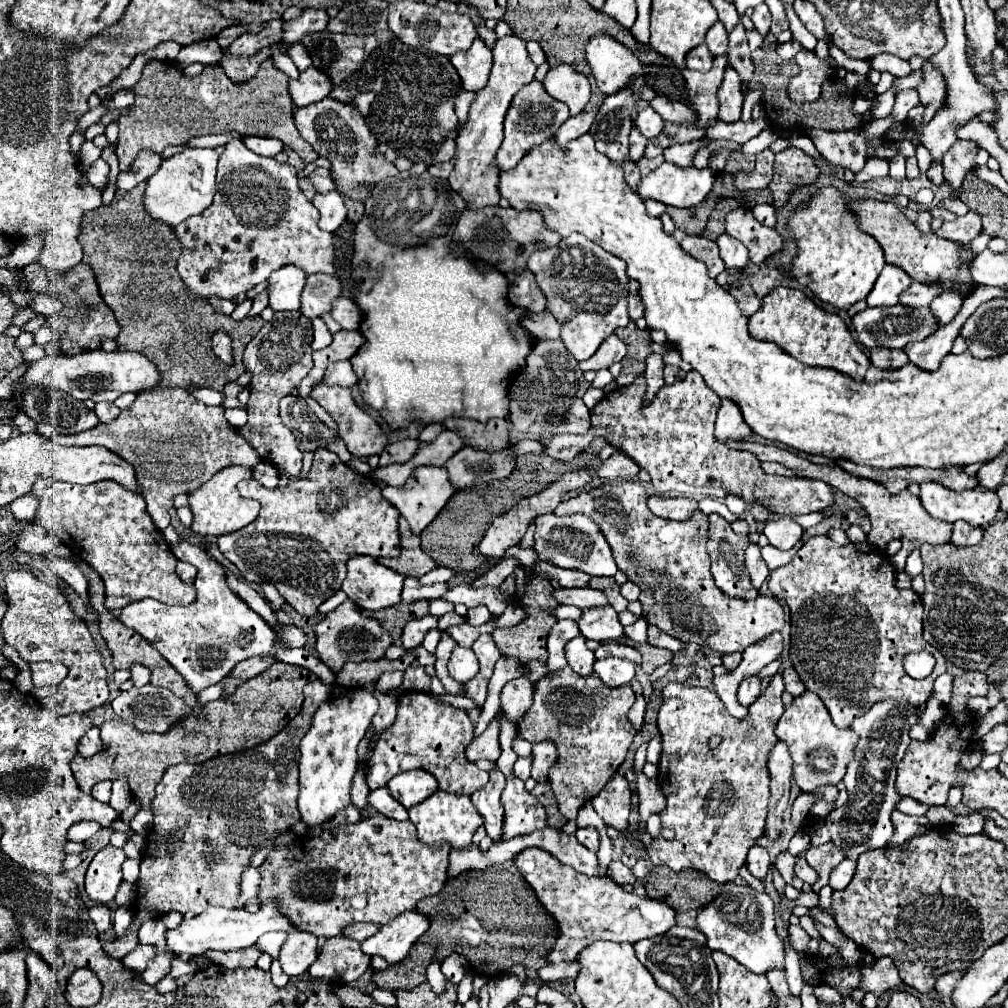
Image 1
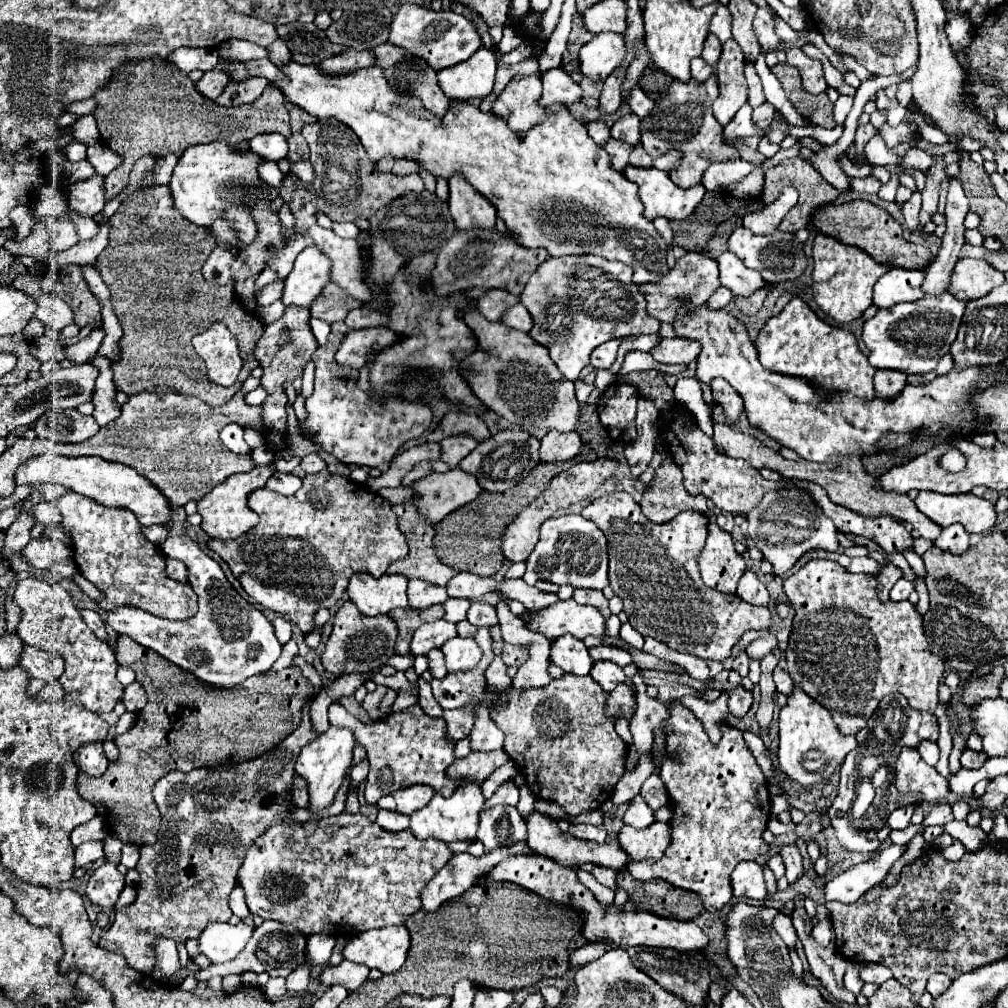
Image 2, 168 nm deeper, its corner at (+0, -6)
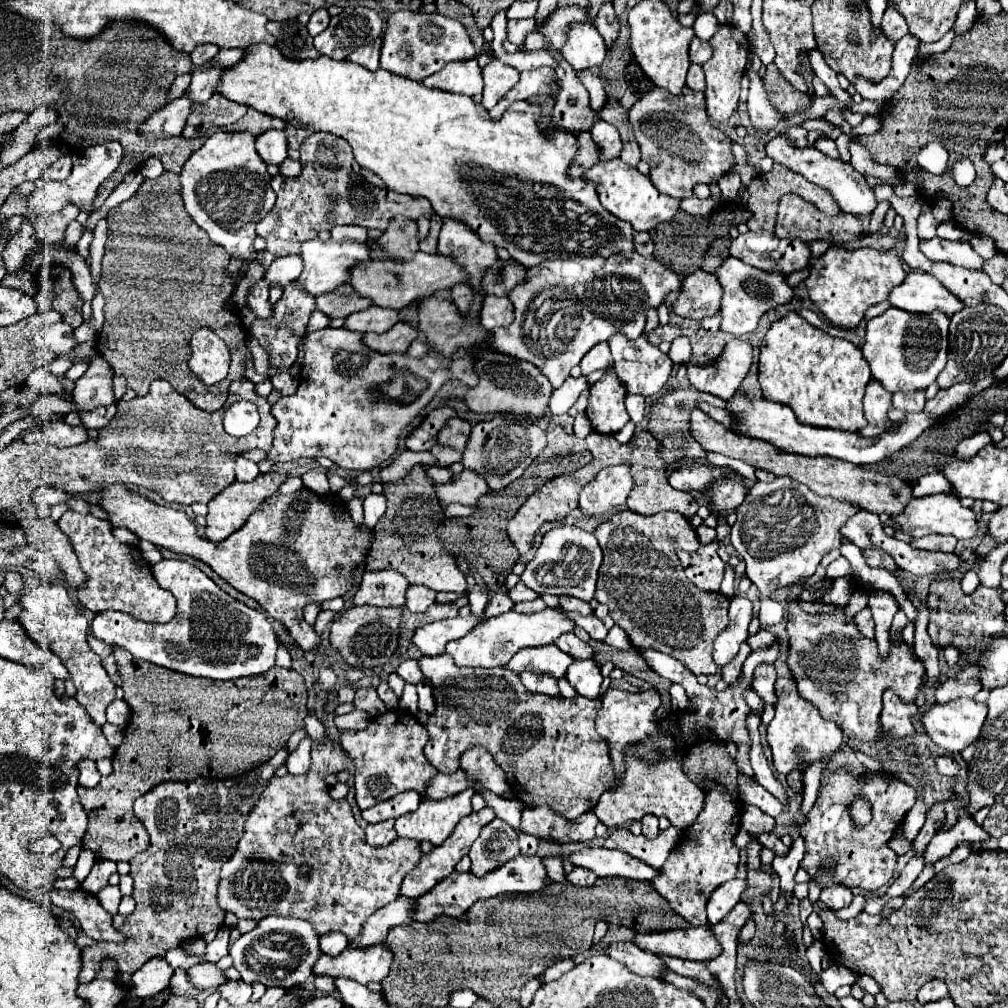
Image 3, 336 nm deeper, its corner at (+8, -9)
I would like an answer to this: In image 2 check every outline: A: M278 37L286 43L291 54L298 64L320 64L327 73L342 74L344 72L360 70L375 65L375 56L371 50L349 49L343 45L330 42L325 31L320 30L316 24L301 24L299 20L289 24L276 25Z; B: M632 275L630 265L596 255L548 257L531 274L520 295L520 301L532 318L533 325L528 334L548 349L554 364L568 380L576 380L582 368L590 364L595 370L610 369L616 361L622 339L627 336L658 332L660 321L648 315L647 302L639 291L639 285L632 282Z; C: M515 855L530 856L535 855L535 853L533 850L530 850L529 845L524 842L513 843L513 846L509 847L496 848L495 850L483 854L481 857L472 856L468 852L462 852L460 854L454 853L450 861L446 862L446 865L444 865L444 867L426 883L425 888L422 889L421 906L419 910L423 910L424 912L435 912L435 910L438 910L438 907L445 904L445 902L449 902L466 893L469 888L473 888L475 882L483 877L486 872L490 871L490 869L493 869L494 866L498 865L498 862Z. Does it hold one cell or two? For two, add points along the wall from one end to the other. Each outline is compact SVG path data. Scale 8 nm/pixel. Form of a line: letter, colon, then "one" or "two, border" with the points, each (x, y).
A: two, border (347, 49), (327, 57), (320, 64)
B: two, border (621, 339), (613, 338), (598, 345), (591, 352), (590, 363)
C: one

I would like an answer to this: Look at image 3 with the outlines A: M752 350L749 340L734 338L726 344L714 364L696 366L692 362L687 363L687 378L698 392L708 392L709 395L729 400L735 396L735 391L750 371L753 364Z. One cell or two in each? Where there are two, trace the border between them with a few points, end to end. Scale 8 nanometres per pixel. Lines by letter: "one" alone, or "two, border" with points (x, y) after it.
A: one

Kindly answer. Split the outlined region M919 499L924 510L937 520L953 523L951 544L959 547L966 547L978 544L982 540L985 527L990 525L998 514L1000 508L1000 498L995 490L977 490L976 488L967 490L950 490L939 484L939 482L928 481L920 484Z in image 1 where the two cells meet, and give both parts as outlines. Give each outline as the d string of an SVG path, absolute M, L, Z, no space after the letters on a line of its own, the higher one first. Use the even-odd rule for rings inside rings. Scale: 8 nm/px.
M939 482L920 484L919 499L924 510L937 520L953 523L965 520L972 526L987 527L1000 508L995 490L950 490Z
M965 520L953 522L951 544L956 544L959 547L966 547L978 544L982 540L985 532L985 527L972 526L966 523Z

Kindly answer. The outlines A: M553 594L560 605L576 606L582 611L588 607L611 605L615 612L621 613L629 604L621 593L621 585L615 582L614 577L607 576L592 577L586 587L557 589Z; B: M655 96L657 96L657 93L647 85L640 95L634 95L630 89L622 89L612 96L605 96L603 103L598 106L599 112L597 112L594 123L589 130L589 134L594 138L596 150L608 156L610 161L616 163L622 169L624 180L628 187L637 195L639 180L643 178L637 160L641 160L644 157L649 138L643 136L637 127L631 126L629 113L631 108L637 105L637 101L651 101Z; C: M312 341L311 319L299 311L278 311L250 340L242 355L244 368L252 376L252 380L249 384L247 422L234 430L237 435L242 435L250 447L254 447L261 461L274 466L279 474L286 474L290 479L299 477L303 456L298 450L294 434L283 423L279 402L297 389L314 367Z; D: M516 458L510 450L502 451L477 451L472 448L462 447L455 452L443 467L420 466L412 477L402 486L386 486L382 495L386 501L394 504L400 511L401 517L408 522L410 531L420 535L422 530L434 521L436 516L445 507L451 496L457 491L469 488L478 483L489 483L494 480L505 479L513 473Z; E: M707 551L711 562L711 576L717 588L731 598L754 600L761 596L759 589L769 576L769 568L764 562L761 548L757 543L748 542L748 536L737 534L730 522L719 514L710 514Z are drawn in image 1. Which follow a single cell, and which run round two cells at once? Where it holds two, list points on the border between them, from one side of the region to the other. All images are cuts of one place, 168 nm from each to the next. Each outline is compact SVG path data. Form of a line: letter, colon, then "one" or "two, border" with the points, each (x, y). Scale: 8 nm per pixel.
A: two, border (588, 586), (600, 590), (610, 604)
B: two, border (630, 125), (628, 131), (628, 150), (629, 156), (636, 161)
C: one
D: two, border (442, 467), (447, 472), (449, 482), (457, 489)
E: two, border (749, 543), (744, 553), (744, 565), (752, 586), (758, 589)

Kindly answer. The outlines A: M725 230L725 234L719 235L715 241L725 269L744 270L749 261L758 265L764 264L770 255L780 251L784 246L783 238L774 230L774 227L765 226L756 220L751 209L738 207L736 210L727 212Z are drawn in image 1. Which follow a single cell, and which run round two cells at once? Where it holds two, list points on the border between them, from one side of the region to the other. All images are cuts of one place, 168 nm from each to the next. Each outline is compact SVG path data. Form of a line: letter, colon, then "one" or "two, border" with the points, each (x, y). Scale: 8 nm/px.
A: two, border (725, 233), (737, 239), (746, 248), (749, 260)

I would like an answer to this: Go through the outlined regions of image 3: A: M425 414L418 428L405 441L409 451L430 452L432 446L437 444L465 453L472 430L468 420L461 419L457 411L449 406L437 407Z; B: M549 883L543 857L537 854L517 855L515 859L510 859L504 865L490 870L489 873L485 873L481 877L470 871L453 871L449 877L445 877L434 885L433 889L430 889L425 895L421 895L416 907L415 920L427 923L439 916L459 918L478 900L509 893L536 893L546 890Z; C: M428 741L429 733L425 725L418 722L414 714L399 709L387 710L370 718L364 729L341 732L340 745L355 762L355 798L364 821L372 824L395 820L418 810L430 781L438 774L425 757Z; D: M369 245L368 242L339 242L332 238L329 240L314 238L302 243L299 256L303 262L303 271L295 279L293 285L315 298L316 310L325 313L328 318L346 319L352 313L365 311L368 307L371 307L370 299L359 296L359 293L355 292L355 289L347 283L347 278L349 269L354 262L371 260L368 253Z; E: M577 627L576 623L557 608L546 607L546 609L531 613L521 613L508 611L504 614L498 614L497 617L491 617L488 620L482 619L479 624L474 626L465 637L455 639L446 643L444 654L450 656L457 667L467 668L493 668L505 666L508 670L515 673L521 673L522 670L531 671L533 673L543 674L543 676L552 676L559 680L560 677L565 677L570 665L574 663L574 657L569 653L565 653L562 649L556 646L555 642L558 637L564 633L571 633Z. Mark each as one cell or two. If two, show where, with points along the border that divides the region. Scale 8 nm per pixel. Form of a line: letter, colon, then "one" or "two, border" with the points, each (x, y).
A: two, border (456, 416), (452, 416), (441, 427), (436, 436), (437, 443)
B: one
C: two, border (421, 797), (416, 791), (402, 791), (389, 799), (377, 802), (362, 810)
D: two, border (346, 282), (330, 290), (315, 298)
E: two, border (554, 644), (548, 643), (524, 647), (505, 666)

